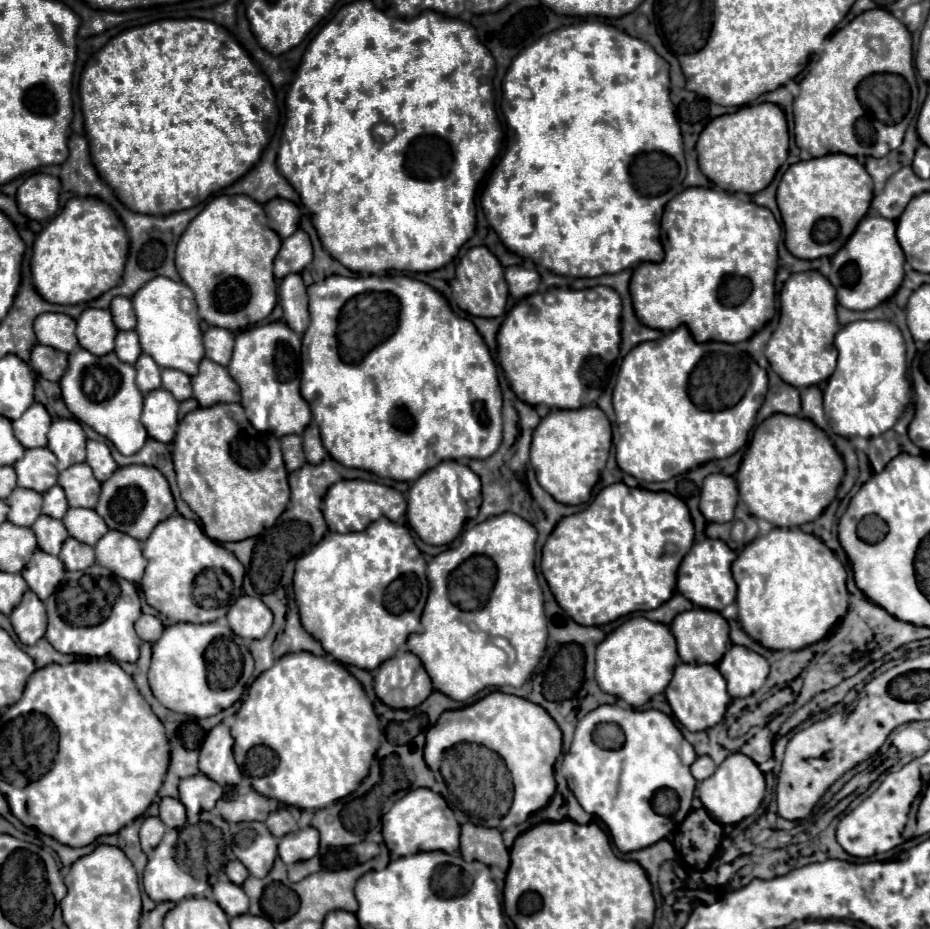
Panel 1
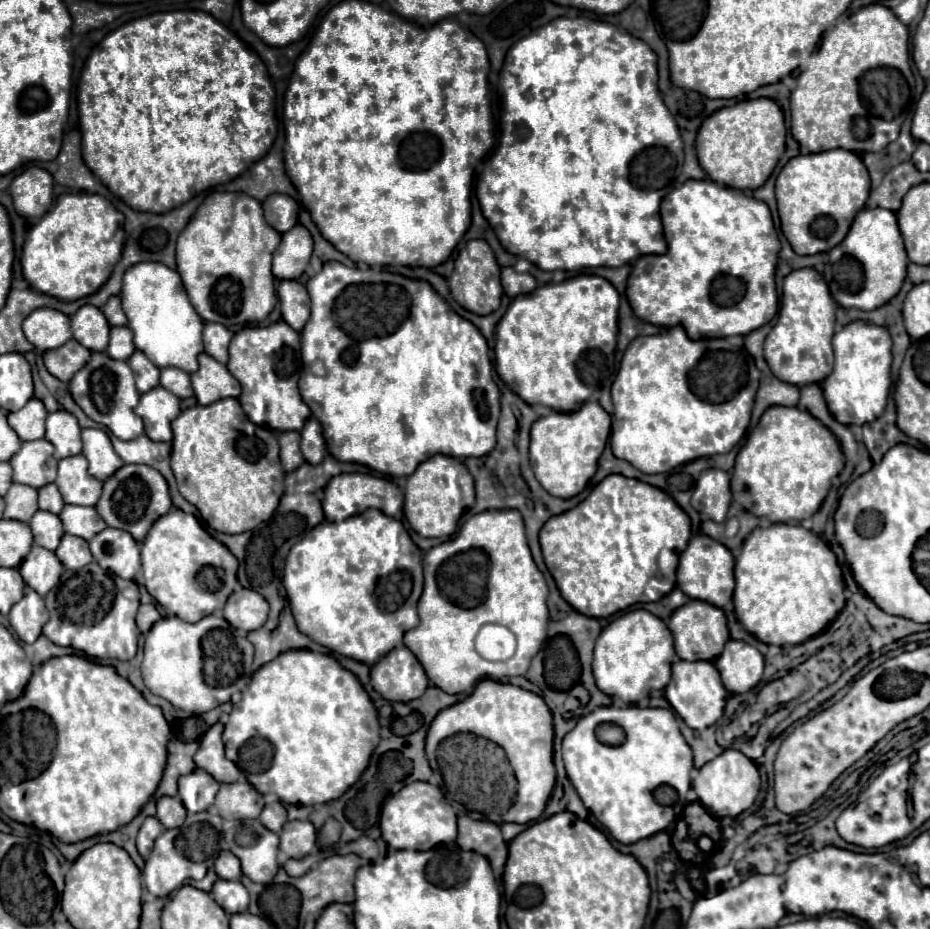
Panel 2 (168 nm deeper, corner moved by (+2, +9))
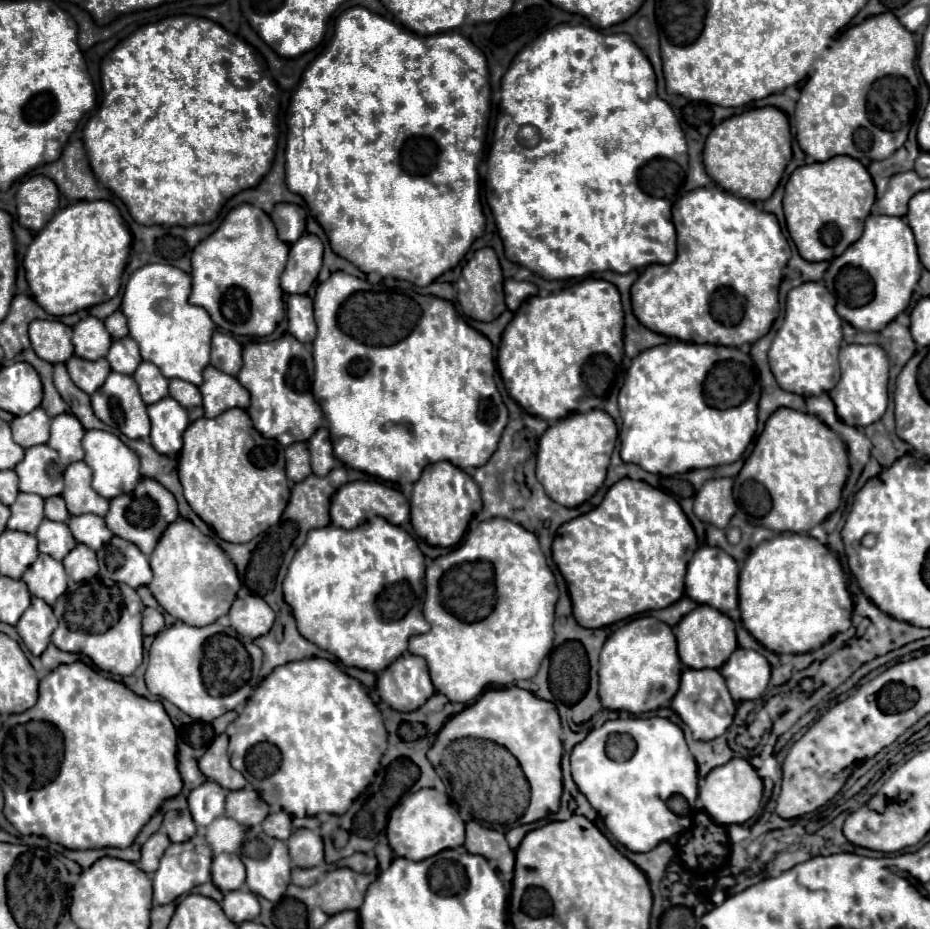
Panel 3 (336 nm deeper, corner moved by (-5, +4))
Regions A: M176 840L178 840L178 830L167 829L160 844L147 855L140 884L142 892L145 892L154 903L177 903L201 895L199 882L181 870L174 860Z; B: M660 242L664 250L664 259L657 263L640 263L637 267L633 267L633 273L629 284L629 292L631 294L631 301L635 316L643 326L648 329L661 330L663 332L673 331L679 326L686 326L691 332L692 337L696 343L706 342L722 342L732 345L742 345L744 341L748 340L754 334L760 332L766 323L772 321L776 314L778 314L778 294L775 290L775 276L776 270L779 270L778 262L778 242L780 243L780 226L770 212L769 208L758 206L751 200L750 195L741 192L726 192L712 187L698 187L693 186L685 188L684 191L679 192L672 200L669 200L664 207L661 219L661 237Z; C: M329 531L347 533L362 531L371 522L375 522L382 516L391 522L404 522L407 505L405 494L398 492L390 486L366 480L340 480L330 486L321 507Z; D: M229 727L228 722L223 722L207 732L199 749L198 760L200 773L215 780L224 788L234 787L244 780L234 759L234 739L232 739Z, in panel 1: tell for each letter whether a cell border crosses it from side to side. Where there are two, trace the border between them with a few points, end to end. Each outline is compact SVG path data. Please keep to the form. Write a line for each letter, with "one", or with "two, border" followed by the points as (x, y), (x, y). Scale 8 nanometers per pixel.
A: one
B: one
C: one
D: one

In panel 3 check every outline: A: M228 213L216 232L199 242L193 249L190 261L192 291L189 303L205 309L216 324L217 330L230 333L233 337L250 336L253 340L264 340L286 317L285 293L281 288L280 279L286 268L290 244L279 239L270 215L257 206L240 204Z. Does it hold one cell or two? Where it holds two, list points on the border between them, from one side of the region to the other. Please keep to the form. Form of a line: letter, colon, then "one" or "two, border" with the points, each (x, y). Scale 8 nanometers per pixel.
A: one

